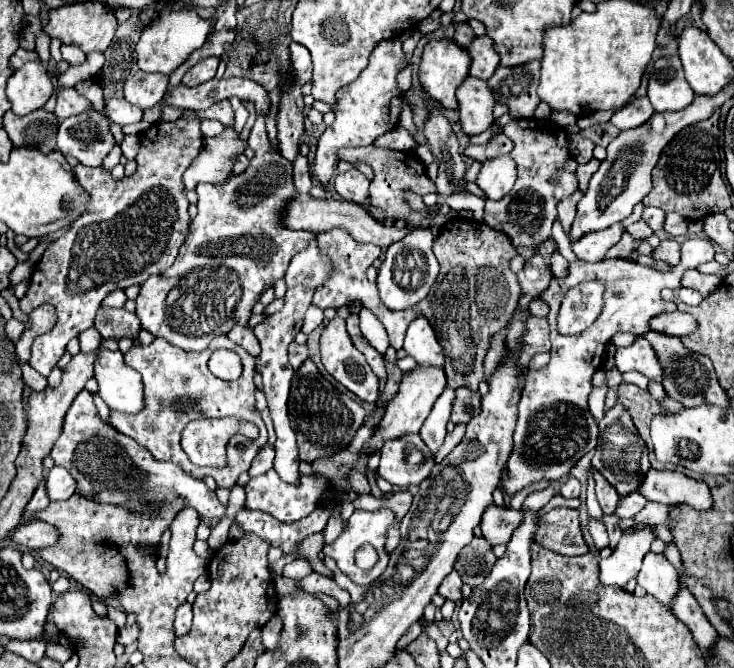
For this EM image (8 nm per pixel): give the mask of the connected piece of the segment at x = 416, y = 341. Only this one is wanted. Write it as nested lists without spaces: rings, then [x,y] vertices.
[[[418,314],[416,320],[410,322],[406,338],[404,338],[404,350],[410,354],[418,364],[424,366],[442,366],[444,354],[442,346],[438,344],[436,332],[432,330],[428,318]]]

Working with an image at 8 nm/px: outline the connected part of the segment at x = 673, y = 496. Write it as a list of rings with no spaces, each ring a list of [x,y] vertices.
[[[654,470],[642,478],[638,492],[652,502],[660,504],[690,504],[696,510],[708,510],[712,506],[712,496],[706,482],[690,478],[682,472]]]

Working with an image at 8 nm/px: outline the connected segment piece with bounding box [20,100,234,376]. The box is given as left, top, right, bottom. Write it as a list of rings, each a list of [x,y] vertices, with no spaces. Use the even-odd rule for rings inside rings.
[[[230,100],[216,102],[210,110],[196,112],[196,116],[182,116],[176,122],[158,122],[140,134],[138,168],[130,178],[112,180],[102,168],[86,168],[78,164],[74,168],[76,180],[92,196],[92,202],[64,236],[54,240],[42,262],[52,264],[50,272],[36,266],[30,276],[30,288],[20,300],[22,312],[29,314],[32,308],[52,304],[56,308],[56,324],[50,332],[38,336],[32,344],[30,364],[42,376],[48,376],[56,362],[66,352],[66,344],[82,330],[94,326],[94,318],[100,302],[114,288],[128,288],[142,284],[154,274],[168,270],[188,234],[188,200],[184,196],[182,174],[202,150],[202,132],[198,118],[214,118],[226,126],[234,124],[234,110]],[[82,262],[82,268],[76,268]],[[116,282],[116,286],[114,286]]]

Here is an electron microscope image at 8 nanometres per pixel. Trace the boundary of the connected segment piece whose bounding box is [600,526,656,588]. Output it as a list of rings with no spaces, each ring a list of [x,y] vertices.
[[[652,526],[636,528],[632,536],[622,536],[612,556],[600,560],[600,582],[626,586],[628,580],[636,578],[646,552],[650,552],[650,542],[654,540]]]

